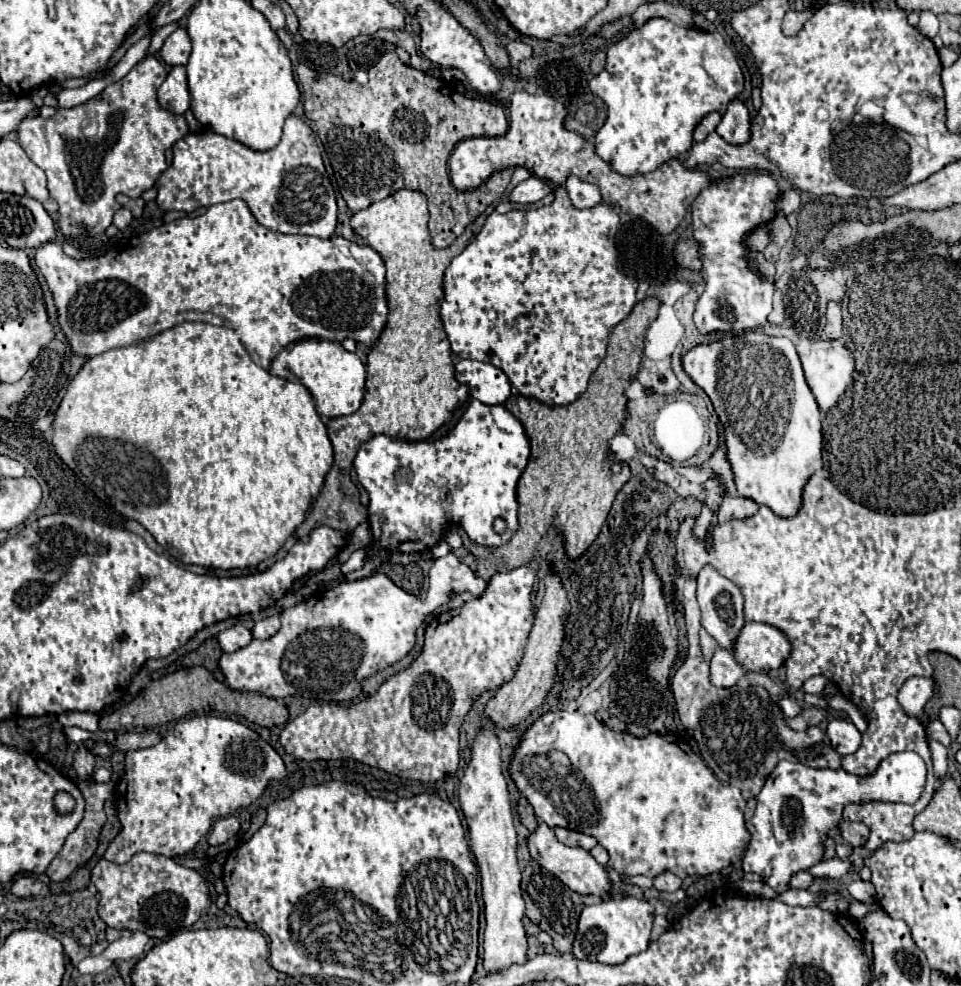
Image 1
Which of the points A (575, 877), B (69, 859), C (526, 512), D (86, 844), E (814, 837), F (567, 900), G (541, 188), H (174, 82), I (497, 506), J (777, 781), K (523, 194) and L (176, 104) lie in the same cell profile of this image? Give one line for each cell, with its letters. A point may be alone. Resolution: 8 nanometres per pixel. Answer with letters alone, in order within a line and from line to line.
A
B D
C
E J
F
G K
H L
I

